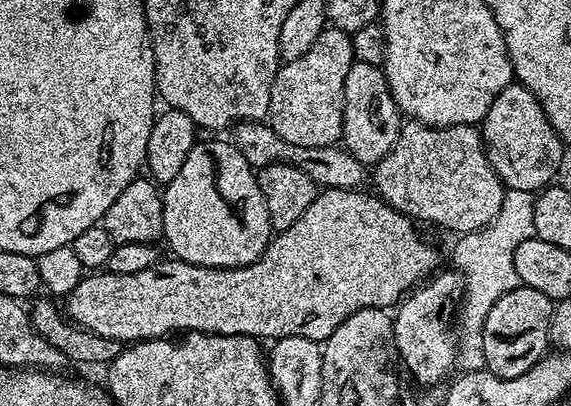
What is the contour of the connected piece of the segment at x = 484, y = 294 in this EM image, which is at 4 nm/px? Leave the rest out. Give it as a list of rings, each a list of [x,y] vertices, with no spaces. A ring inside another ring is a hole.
[[[505,190],[502,209],[482,229],[461,234],[452,251],[451,266],[462,280],[462,298],[454,316],[454,336],[458,344],[458,363],[464,371],[484,367],[482,333],[486,315],[500,297],[521,286],[518,273],[514,273],[514,249],[522,241],[533,238],[534,205],[536,195],[530,191]]]

